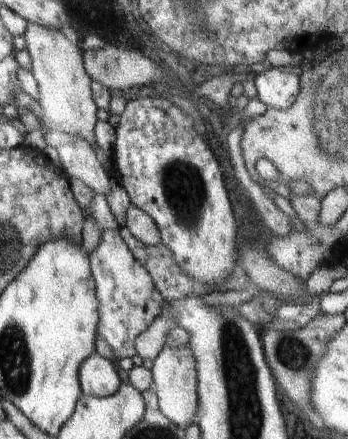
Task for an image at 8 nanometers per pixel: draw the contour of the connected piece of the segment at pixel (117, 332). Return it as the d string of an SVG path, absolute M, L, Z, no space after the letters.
M117 230L101 233L96 250L89 256L89 263L99 302L99 337L106 340L118 360L132 358L137 354L134 344L136 337L148 330L154 319L161 314L165 298L156 288L150 273L134 258Z

